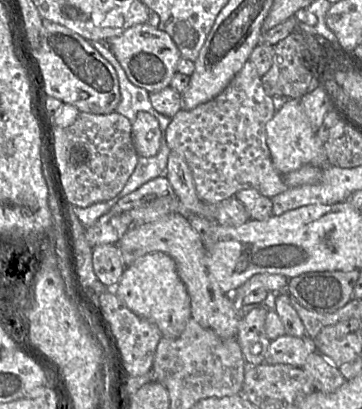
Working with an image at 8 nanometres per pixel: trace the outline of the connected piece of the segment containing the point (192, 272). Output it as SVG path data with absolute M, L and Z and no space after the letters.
M170 214L156 222L133 226L127 230L117 246L125 267L152 252L160 251L168 254L175 261L177 273L189 294L191 319L221 338L237 337L241 319L240 308L233 296L222 291L209 275L206 267L206 247L199 234L190 225L187 215Z

